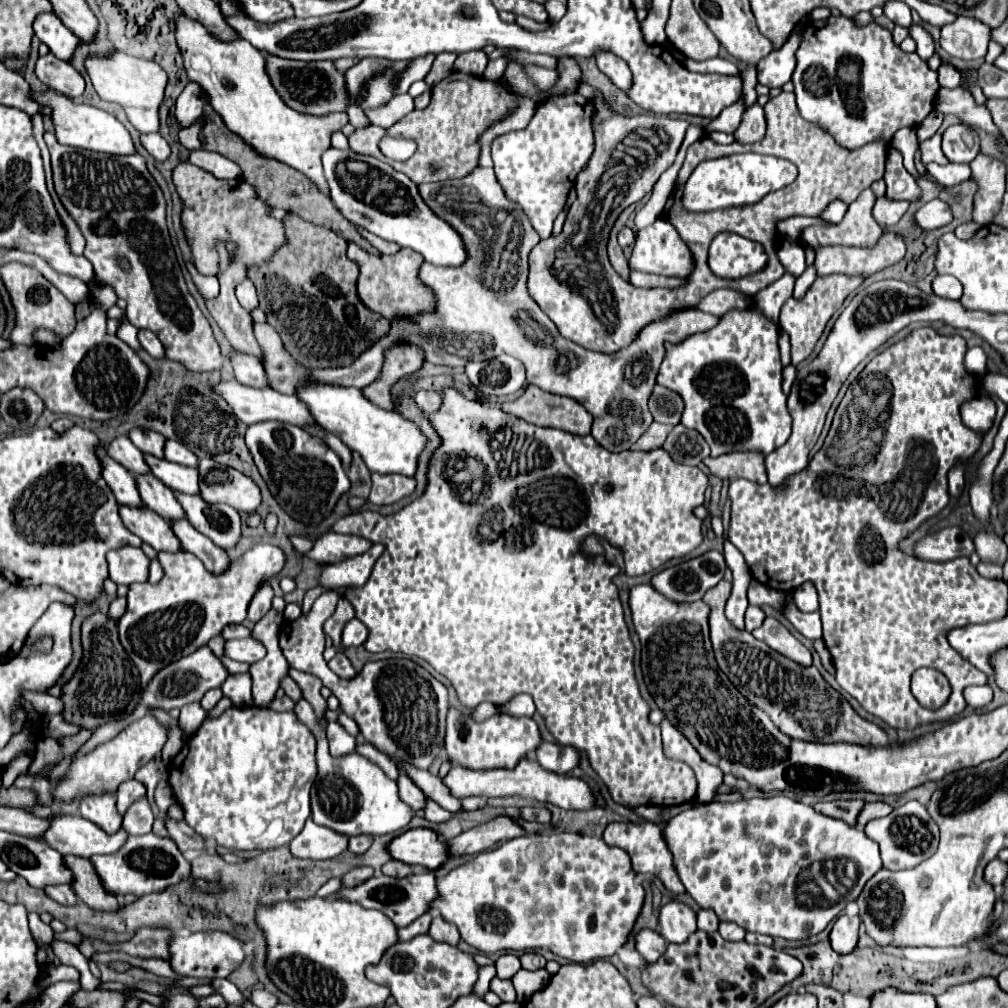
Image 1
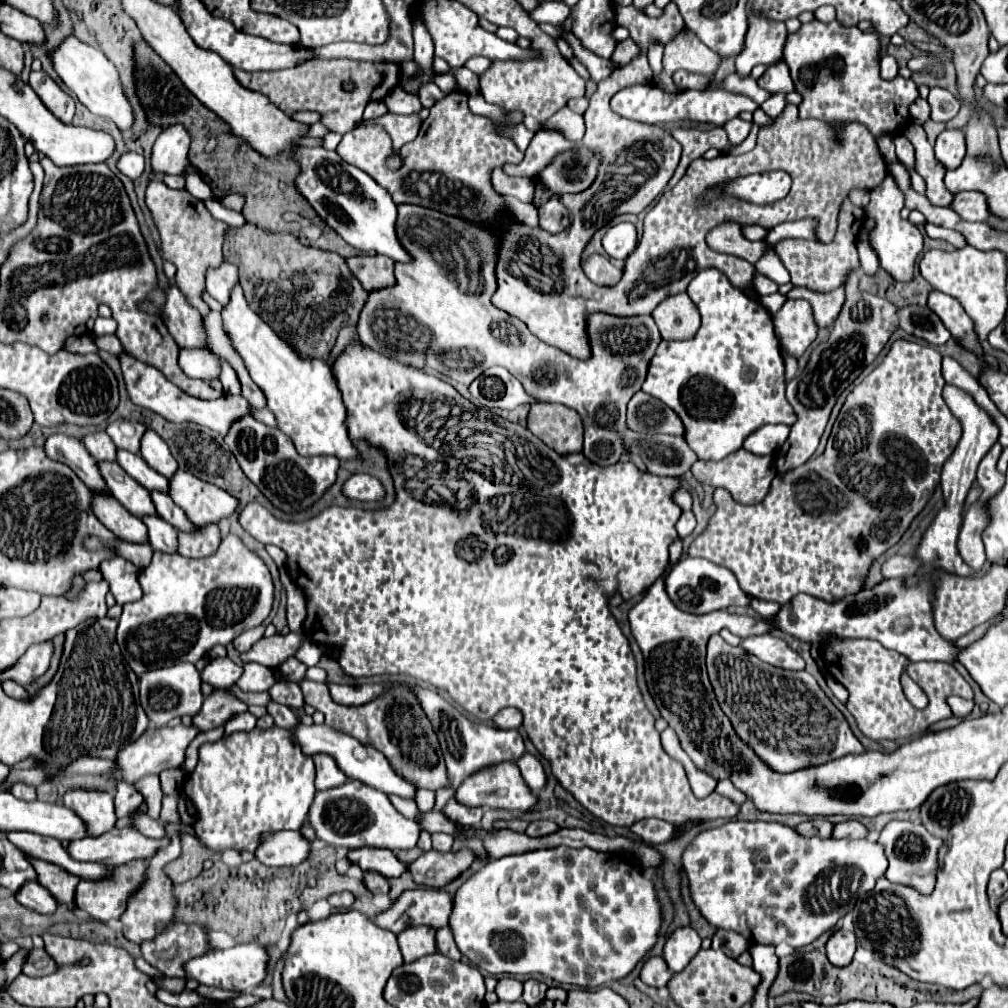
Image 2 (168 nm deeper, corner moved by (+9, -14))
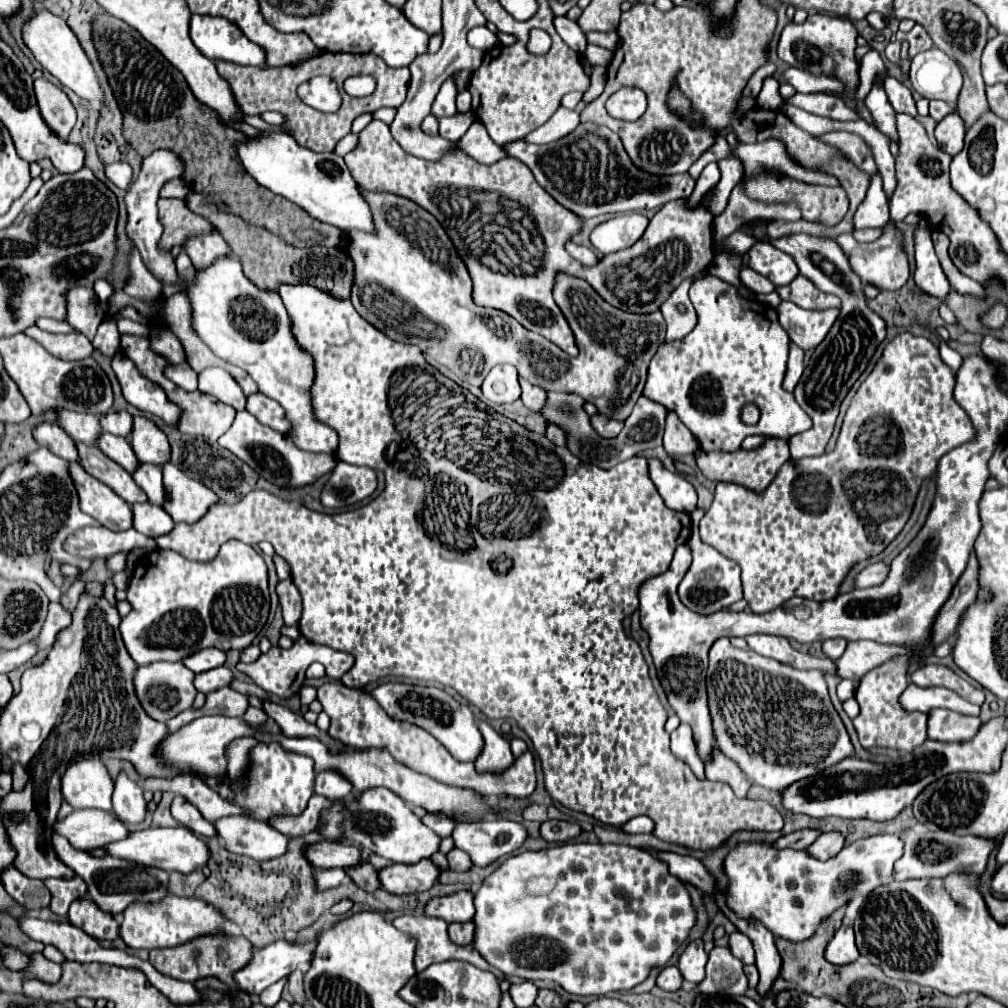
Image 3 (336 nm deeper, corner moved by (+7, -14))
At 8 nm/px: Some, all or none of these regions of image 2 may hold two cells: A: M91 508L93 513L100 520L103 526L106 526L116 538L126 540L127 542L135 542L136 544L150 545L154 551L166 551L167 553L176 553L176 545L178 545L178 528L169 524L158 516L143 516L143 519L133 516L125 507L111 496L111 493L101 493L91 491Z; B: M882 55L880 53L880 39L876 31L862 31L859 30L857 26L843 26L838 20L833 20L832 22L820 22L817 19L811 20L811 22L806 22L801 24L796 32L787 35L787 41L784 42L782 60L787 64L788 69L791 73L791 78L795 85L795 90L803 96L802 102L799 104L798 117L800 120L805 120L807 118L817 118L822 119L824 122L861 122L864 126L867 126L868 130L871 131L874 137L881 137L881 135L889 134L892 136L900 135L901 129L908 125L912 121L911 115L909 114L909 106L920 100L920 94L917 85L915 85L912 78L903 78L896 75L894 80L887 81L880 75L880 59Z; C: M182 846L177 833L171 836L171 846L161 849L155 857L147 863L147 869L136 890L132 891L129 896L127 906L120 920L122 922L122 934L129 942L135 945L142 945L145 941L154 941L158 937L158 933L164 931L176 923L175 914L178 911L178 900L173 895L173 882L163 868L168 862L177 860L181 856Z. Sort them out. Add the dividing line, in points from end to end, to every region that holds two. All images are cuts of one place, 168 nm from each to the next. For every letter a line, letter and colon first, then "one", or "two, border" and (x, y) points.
A: two, border (142, 519), (142, 524), (146, 528), (148, 544)
B: one
C: one

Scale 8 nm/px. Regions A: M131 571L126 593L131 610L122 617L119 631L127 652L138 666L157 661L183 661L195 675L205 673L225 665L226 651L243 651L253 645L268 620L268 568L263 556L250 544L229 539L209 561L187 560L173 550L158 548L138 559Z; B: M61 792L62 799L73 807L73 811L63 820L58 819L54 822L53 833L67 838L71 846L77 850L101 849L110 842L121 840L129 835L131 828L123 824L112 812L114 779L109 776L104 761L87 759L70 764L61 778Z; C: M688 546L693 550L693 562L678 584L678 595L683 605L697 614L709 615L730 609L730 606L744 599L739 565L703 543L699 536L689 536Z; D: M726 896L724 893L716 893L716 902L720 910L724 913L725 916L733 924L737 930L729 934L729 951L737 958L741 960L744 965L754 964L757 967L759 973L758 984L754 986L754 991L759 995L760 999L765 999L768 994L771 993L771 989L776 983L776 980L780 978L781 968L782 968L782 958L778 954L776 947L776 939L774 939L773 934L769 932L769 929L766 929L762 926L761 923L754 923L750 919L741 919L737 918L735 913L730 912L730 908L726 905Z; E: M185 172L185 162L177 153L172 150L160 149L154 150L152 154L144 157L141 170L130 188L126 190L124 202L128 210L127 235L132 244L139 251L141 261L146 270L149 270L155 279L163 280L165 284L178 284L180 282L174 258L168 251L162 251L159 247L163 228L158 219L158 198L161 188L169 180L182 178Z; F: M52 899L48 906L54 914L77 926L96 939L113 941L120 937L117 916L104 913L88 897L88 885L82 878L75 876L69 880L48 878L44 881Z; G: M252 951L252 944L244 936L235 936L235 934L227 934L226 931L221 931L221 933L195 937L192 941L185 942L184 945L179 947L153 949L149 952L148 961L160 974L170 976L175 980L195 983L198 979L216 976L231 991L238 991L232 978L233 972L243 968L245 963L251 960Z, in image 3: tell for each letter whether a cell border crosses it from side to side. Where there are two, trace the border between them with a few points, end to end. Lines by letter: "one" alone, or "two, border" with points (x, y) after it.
A: two, border (225, 651), (217, 647), (205, 647), (182, 660)
B: two, border (73, 809), (95, 808), (111, 811)
C: one
D: two, border (737, 930), (744, 933), (750, 940), (754, 963)
E: one
F: two, border (87, 895), (77, 897), (69, 905), (65, 918)
G: one

